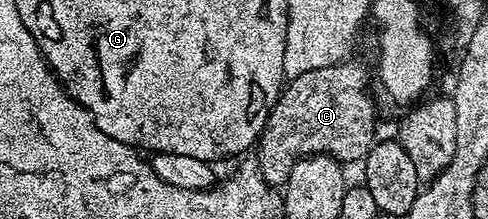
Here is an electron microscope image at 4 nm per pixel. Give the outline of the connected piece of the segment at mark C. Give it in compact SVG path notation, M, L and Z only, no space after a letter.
M350 61L304 72L304 76L285 83L256 143L257 164L271 186L278 188L286 183L292 168L302 158L326 154L343 164L361 163L374 147L374 98L366 91L370 78L360 63Z

